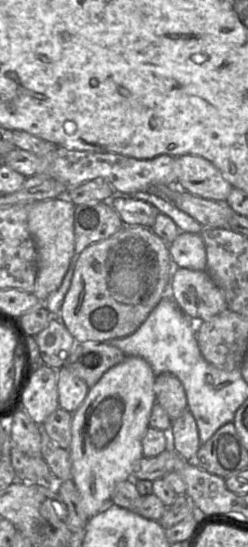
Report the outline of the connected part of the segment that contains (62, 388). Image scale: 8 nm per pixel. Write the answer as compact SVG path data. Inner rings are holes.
M64 366L57 370L57 387L59 407L70 413L80 407L89 391L85 381Z

